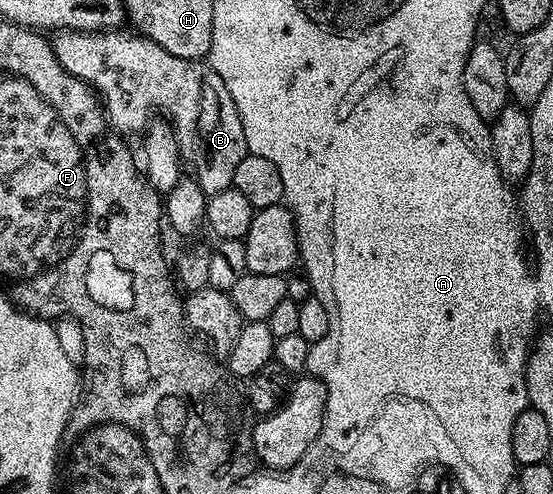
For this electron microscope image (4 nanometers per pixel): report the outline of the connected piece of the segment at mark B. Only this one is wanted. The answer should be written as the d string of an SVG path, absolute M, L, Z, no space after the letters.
M65 30L53 37L54 56L76 78L89 84L98 93L108 123L113 131L119 134L126 132L141 133L154 115L154 108L167 112L171 116L172 127L178 139L179 153L190 152L190 164L194 181L200 186L202 193L208 198L212 194L220 194L220 190L231 187L234 183L236 166L248 155L244 126L240 122L240 114L236 110L236 102L232 102L232 94L224 86L224 78L216 74L209 63L202 60L185 60L168 54L160 45L141 35L125 36L122 30L105 32L67 32Z

